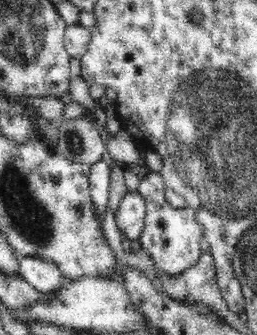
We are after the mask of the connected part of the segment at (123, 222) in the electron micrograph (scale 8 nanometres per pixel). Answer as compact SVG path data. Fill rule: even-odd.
M128 191L115 211L115 221L121 235L131 241L139 239L145 220L146 203L143 196L138 191Z

